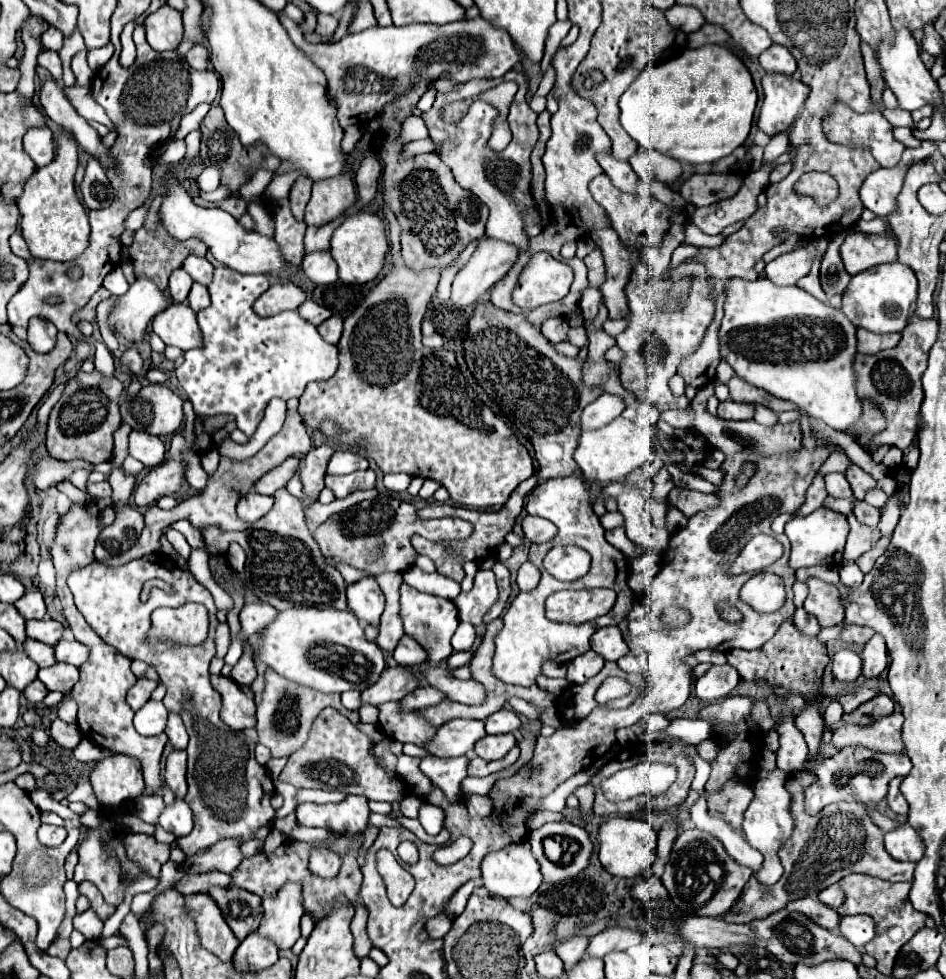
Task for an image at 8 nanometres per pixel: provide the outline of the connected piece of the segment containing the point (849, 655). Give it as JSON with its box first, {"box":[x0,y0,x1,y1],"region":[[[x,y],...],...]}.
{"box":[832,647,862,681],"region":[[[840,647],[832,655],[832,673],[838,681],[856,681],[862,673],[860,655],[854,649]]]}

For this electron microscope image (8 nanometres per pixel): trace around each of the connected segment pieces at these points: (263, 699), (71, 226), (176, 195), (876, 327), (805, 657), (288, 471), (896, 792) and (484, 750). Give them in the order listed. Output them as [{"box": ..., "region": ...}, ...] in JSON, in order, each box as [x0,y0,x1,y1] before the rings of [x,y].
[{"box":[252,665,350,757],"region":[[[258,665],[258,679],[252,683],[252,691],[258,707],[258,743],[266,745],[272,751],[272,757],[290,757],[294,751],[298,751],[306,743],[312,723],[324,707],[336,707],[342,715],[350,715],[350,711],[340,703],[340,693],[320,693],[312,687],[292,683],[264,665]]]},{"box":[18,137,90,261],"region":[[[64,137],[56,145],[56,157],[50,165],[40,167],[24,185],[24,193],[18,199],[20,209],[20,229],[28,243],[30,253],[36,259],[50,261],[74,261],[88,247],[90,223],[80,199],[74,191],[74,173],[78,165],[78,147],[72,137]]]},{"box":[160,173,294,281],"region":[[[172,173],[166,175],[166,187],[168,191],[164,195],[160,215],[162,215],[162,223],[166,231],[172,237],[182,239],[182,241],[188,237],[202,239],[212,251],[212,255],[234,271],[240,271],[246,275],[268,275],[268,277],[276,277],[282,281],[294,279],[294,267],[286,263],[286,259],[280,255],[280,245],[276,243],[276,239],[258,235],[256,231],[246,231],[230,213],[222,209],[204,209],[204,207],[194,205],[190,193],[178,183],[178,179]]]},{"box":[842,261,918,333],"region":[[[896,261],[892,265],[876,265],[852,277],[842,295],[842,311],[856,327],[872,333],[900,333],[916,309],[916,299],[918,281],[914,271]]]},{"box":[726,621,830,697],"region":[[[784,621],[776,635],[764,643],[760,649],[746,651],[746,649],[732,649],[726,653],[730,659],[730,665],[738,669],[740,677],[744,681],[766,681],[770,685],[796,689],[806,697],[812,697],[820,685],[820,677],[824,673],[826,663],[830,661],[826,653],[826,645],[818,641],[818,637],[808,637],[800,633],[792,621]]]},{"box":[254,457,298,495],"region":[[[290,457],[288,461],[280,463],[280,465],[274,467],[270,473],[262,475],[262,477],[256,481],[256,485],[254,485],[256,493],[260,493],[260,495],[274,495],[276,489],[286,487],[286,483],[288,483],[288,481],[292,479],[292,475],[296,473],[296,467],[298,467],[298,459],[296,459],[296,457]]]},{"box":[886,777,908,815],"region":[[[896,777],[890,781],[890,789],[888,789],[888,795],[886,795],[886,801],[888,801],[888,807],[898,813],[898,815],[908,814],[908,803],[900,791],[900,783],[902,783],[902,777]]]},{"box":[474,733,516,761],"region":[[[512,733],[486,735],[486,737],[478,739],[478,743],[474,745],[474,751],[484,761],[496,761],[496,759],[504,757],[514,745],[516,745],[516,739],[514,739]]]}]

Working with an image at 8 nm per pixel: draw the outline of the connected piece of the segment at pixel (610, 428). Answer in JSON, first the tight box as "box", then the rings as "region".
{"box":[574,417,654,483],"region":[[[616,417],[612,423],[584,431],[578,439],[578,447],[574,451],[574,461],[584,473],[586,481],[598,481],[598,483],[610,483],[620,481],[628,473],[632,473],[638,467],[644,467],[648,461],[654,459],[654,441],[652,435],[636,425],[634,421],[628,421],[624,417]]]}

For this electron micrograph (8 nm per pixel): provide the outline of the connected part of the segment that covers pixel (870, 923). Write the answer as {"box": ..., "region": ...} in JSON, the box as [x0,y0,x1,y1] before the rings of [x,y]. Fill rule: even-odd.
{"box":[840,915,876,947],"region":[[[868,915],[842,917],[840,933],[856,947],[864,947],[876,935],[876,923]]]}

